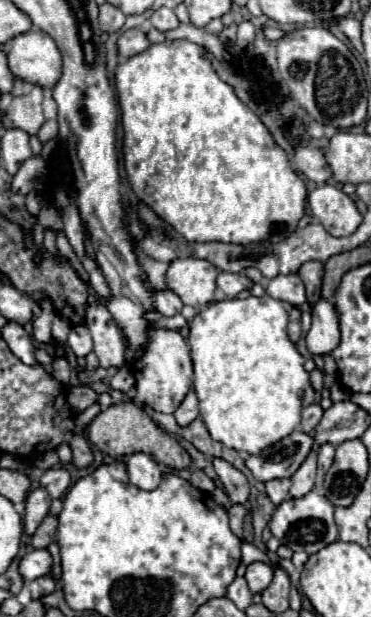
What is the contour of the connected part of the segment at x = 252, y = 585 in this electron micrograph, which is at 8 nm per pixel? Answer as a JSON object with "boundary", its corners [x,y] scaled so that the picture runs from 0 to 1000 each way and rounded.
{"boundary":[[[677,912],[660,925],[660,938],[666,938],[677,961],[704,961],[709,955],[725,951],[736,938],[736,922],[714,912]]]}

